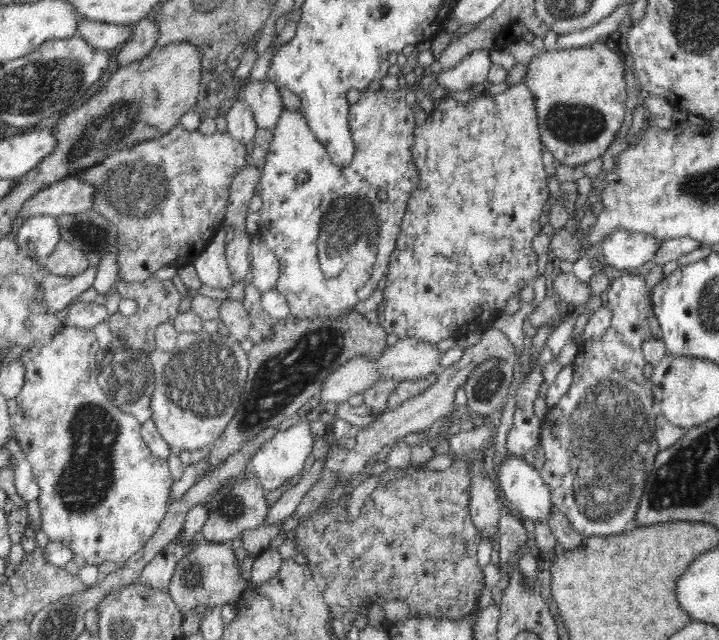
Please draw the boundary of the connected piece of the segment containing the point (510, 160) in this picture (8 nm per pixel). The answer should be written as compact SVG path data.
M524 82L511 86L507 91L496 96L479 95L472 100L460 104L454 98L442 97L428 113L429 117L422 126L414 130L414 146L411 157L417 170L417 187L406 204L406 212L400 223L400 234L397 240L396 250L392 253L387 264L385 288L383 289L383 301L378 305L378 324L384 329L385 334L395 334L399 338L414 338L421 342L440 343L452 338L460 339L469 331L483 333L490 328L492 321L503 312L506 301L517 294L521 288L532 283L538 274L538 253L532 247L532 240L540 233L540 216L544 205L549 200L548 172L542 161L543 144L541 143L538 129L538 114L534 96L530 88Z

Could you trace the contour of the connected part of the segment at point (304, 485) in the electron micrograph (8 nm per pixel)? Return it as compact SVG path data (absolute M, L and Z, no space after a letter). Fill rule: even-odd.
M326 458L322 461L316 460L308 471L302 472L302 478L296 485L281 494L281 497L268 509L265 516L266 526L283 522L287 516L294 516L296 507L319 478L320 471L325 466L325 460Z

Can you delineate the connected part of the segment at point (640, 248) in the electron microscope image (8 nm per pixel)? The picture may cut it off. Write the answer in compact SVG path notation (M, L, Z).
M612 231L599 244L601 259L611 273L633 272L653 260L660 240L632 231Z

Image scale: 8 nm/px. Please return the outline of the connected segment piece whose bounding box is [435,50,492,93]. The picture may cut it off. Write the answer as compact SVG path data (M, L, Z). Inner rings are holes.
M475 50L452 70L442 70L436 75L436 83L447 93L470 90L488 80L492 60L488 50Z

